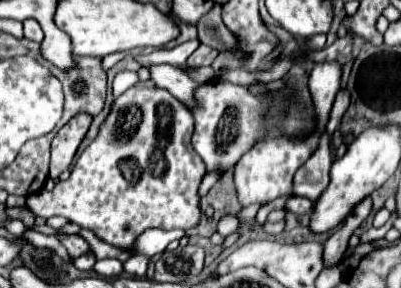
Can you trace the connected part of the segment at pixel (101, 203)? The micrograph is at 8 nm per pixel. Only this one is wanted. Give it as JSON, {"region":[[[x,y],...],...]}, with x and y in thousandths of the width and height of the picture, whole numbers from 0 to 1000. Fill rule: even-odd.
{"region":[[[377,274],[342,281],[282,351],[242,476],[197,538],[177,615],[167,628],[147,628],[132,663],[102,656],[97,670],[67,684],[67,719],[102,753],[152,747],[207,795],[227,795],[252,837],[297,865],[322,865],[322,878],[332,878],[337,823],[377,788],[456,802],[486,795],[501,767],[496,642],[516,587],[506,552],[486,531],[486,517],[476,517],[476,462],[481,406],[451,351],[426,337],[416,309],[392,302]]]}

